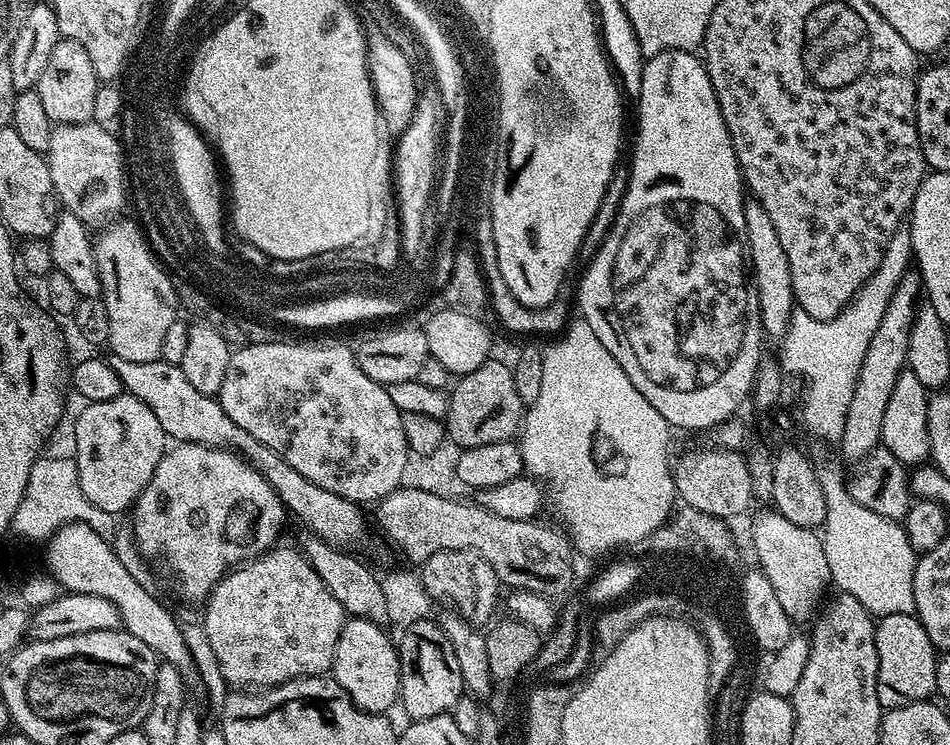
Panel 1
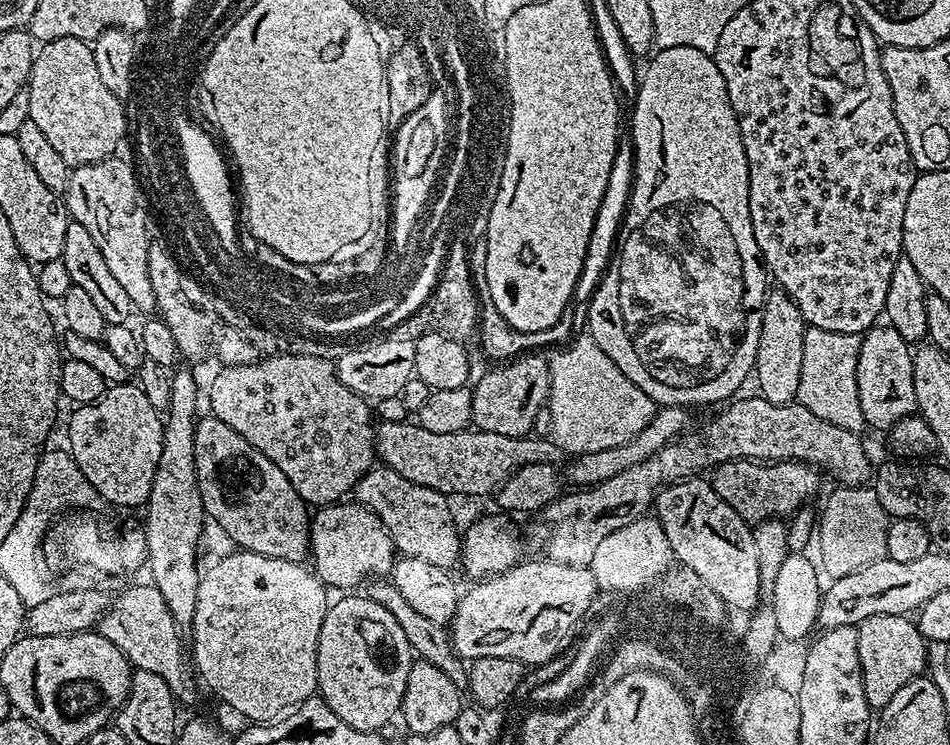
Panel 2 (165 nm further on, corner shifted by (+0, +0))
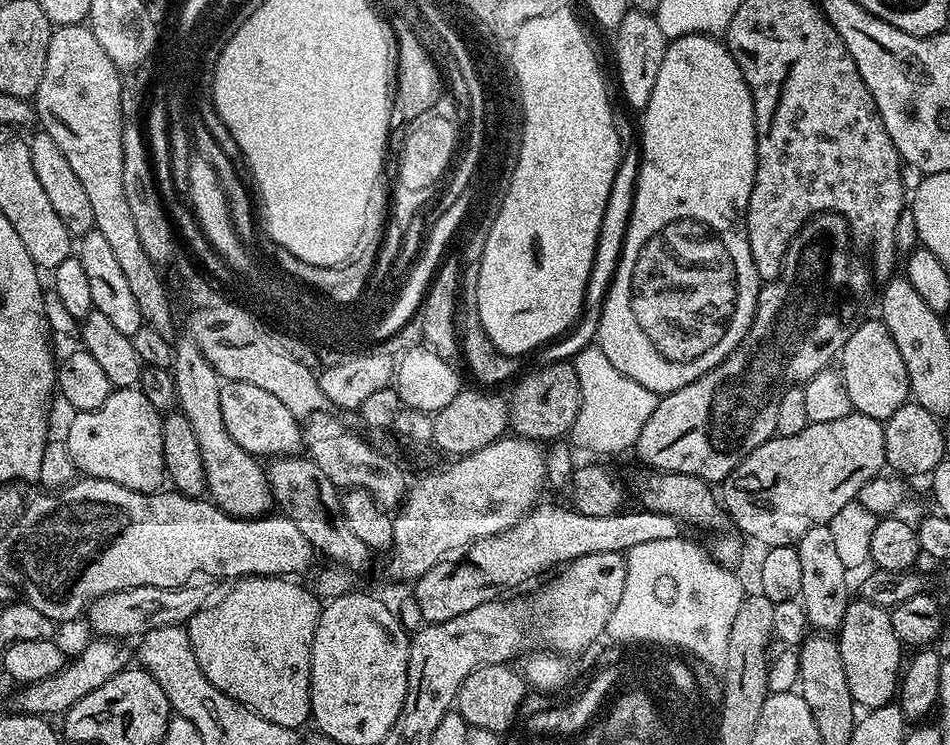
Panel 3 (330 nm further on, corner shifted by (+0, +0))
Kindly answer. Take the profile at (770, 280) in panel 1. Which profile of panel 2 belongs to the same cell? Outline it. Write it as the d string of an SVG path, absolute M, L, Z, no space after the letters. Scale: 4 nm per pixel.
M783 290L769 291L764 298L762 309L762 330L758 330L758 350L756 351L756 366L754 381L758 387L759 395L766 398L766 402L775 404L790 404L796 400L798 394L798 381L802 378L802 342L806 327L802 318L802 310L794 303Z

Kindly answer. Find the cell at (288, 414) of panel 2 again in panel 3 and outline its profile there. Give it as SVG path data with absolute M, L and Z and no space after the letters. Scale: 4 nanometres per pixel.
M230 380L220 388L222 418L230 438L242 446L251 456L257 458L275 458L291 456L302 448L302 424L297 416L290 414L274 394L254 386L250 382Z

